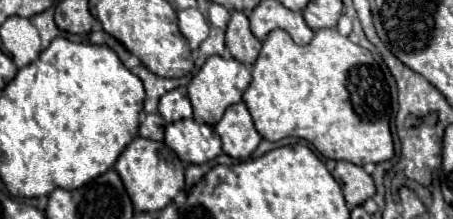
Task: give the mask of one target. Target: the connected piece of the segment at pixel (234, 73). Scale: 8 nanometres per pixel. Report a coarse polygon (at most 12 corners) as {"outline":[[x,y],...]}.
{"outline":[[209,57],[187,87],[193,119],[215,125],[251,81],[237,59]]}

